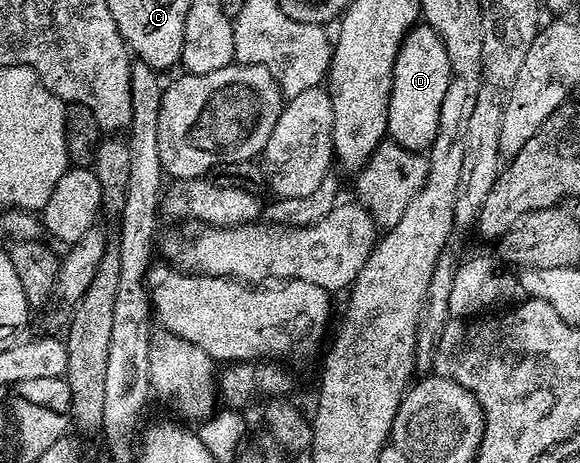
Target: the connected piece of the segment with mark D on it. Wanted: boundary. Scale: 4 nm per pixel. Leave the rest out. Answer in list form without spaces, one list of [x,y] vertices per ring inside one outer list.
[[[420,22],[408,31],[396,59],[392,101],[388,107],[387,135],[411,152],[423,153],[431,149],[438,134],[440,107],[446,98],[448,83],[452,81],[450,58],[446,46],[430,25]]]

